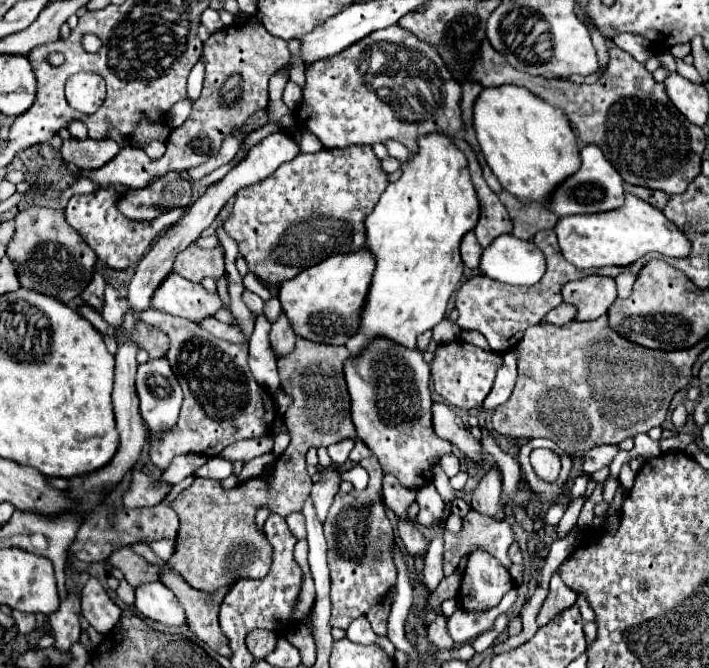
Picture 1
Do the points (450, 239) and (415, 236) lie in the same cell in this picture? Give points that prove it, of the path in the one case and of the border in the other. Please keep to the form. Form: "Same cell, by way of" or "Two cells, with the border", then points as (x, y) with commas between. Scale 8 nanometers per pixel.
Same cell, by way of (450, 237)

